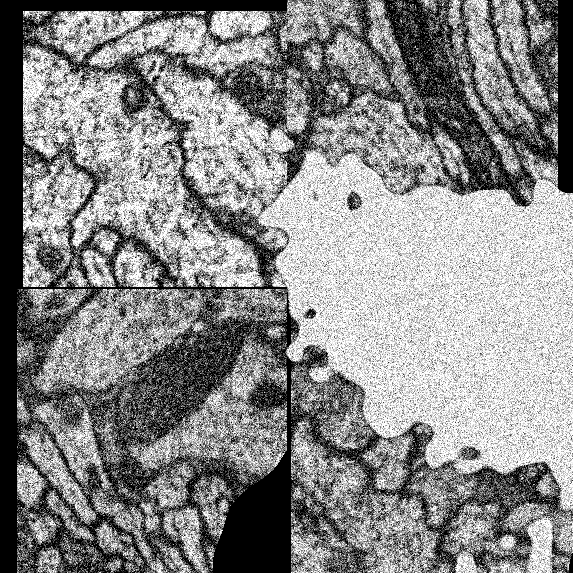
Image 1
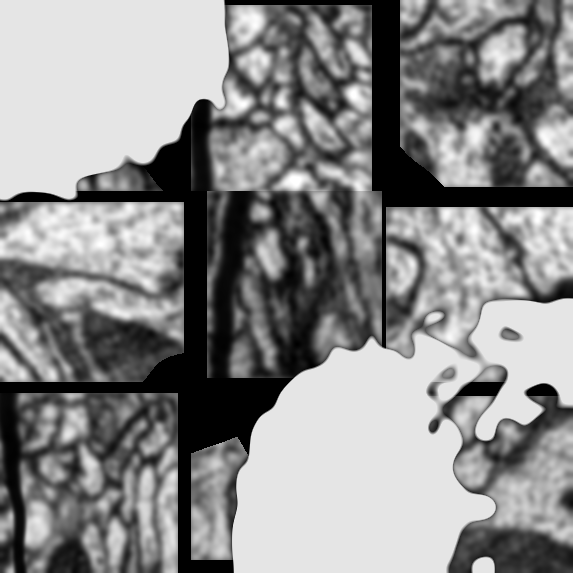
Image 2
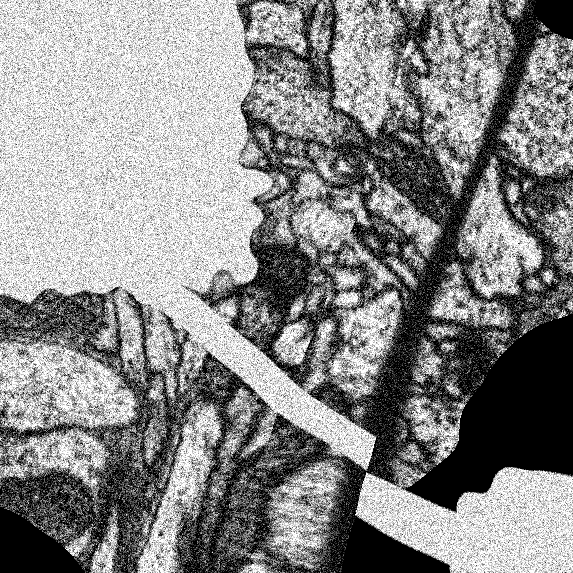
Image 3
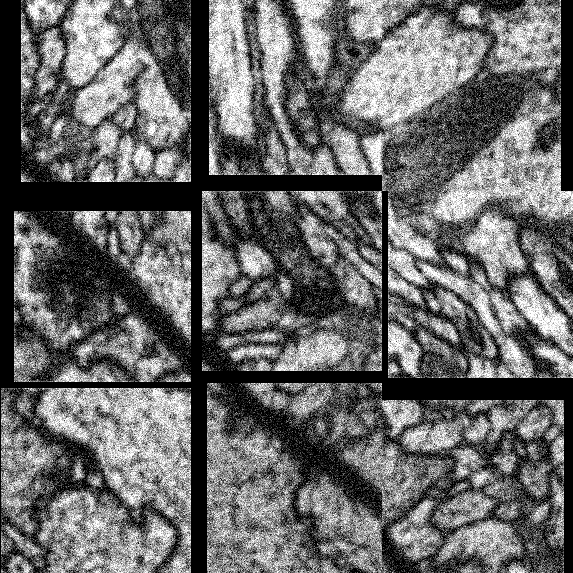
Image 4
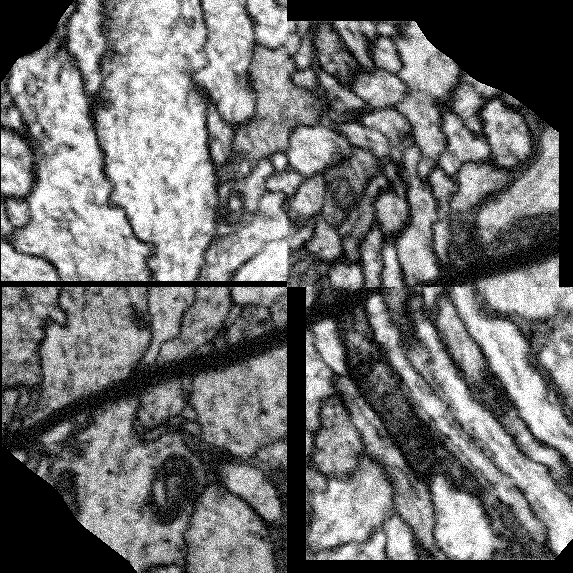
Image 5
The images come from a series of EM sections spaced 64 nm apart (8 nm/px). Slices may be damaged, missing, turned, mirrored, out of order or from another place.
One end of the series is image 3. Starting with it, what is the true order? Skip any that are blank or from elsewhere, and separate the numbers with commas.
3, 4, 2, 1, 5

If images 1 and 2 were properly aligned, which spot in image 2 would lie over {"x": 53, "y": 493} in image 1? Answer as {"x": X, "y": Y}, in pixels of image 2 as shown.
{"x": 132, "y": 524}

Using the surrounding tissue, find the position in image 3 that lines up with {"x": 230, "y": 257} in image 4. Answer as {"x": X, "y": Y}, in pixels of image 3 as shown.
{"x": 328, "y": 324}

